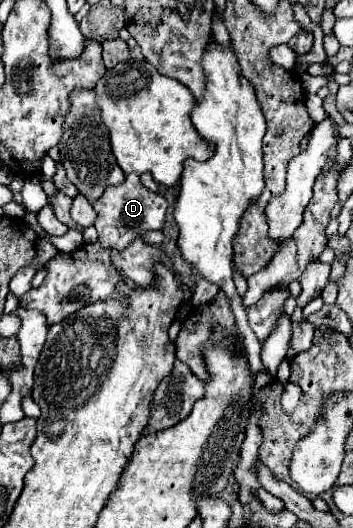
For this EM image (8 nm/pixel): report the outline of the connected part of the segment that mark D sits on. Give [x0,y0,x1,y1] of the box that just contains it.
[94,173,168,249]

